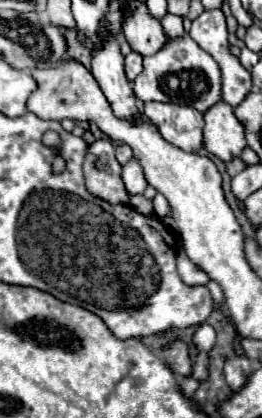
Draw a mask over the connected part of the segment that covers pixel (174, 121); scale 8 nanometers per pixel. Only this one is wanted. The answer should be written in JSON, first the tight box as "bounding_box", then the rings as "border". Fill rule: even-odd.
{"bounding_box":[144,102,202,152],"border":[[[164,102],[144,104],[144,116],[150,118],[160,134],[186,152],[202,148],[202,114],[196,108]]]}

